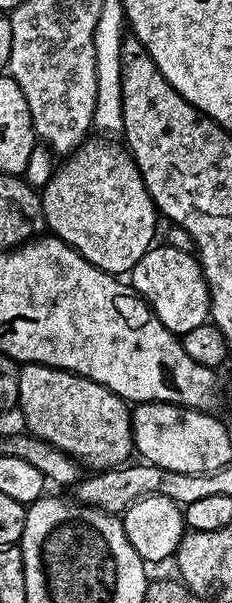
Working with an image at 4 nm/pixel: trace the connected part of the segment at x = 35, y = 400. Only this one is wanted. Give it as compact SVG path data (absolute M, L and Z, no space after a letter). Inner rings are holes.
M24 364L21 368L19 409L26 432L68 453L91 471L118 469L132 460L135 440L128 402L113 391L76 373L48 365Z

